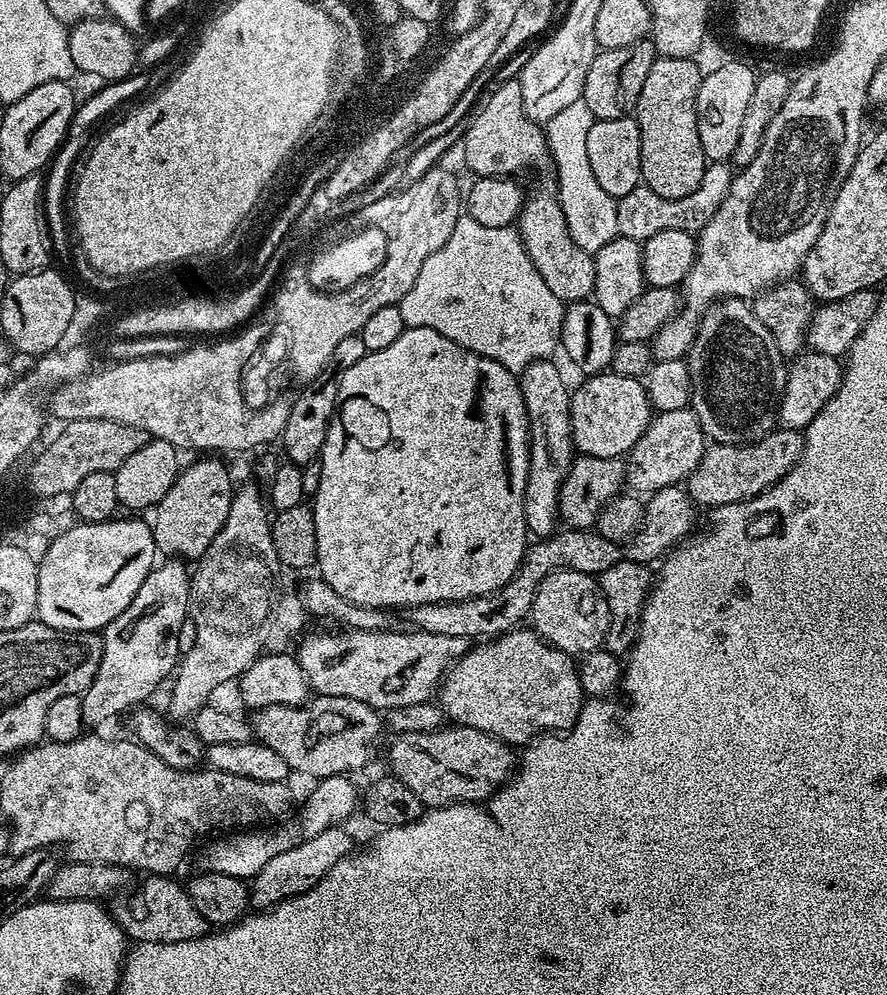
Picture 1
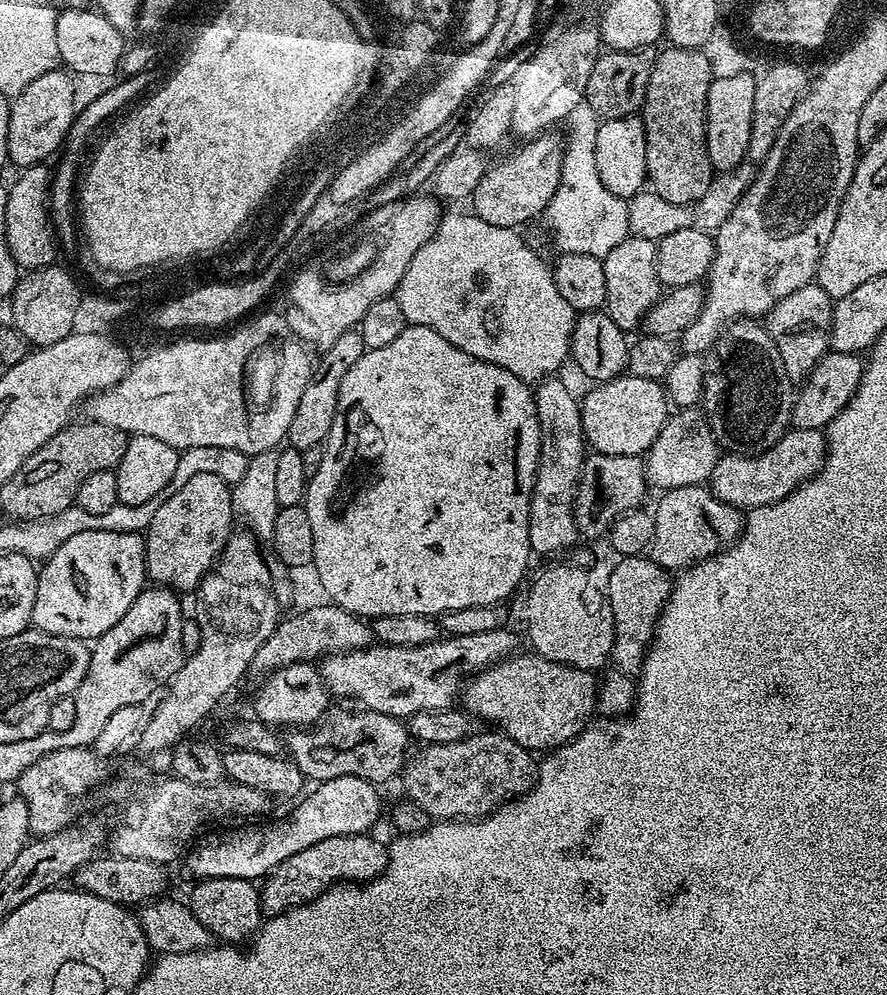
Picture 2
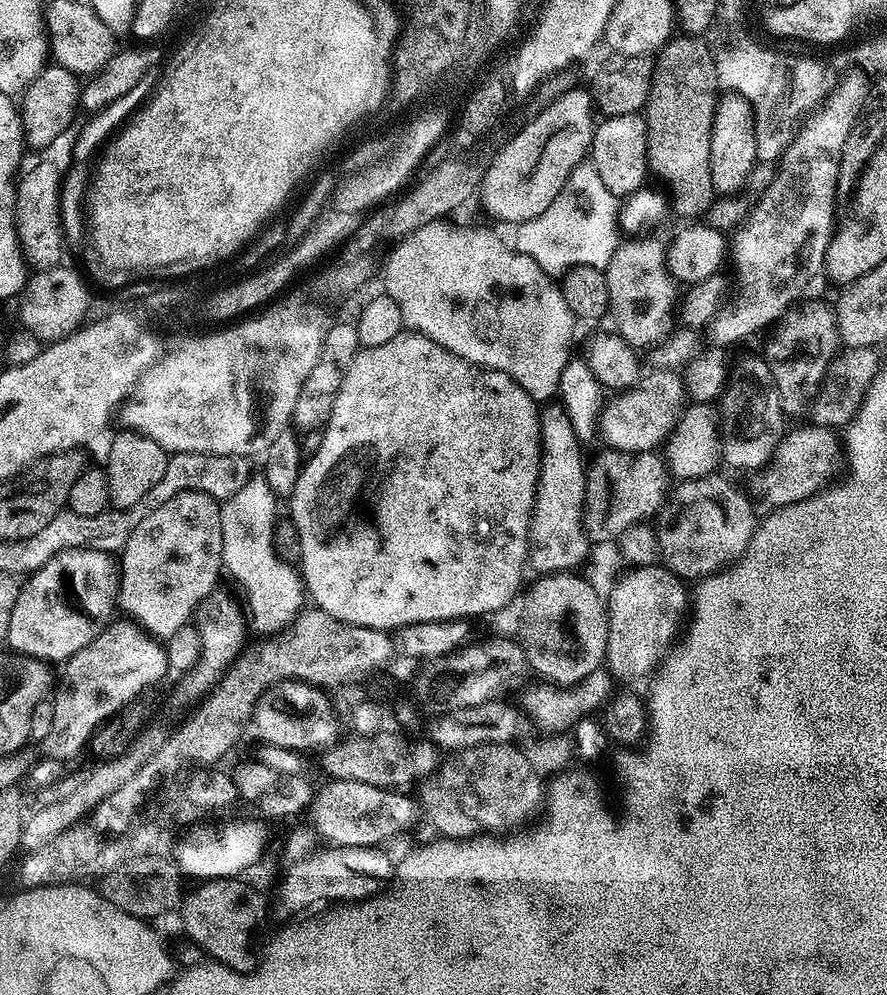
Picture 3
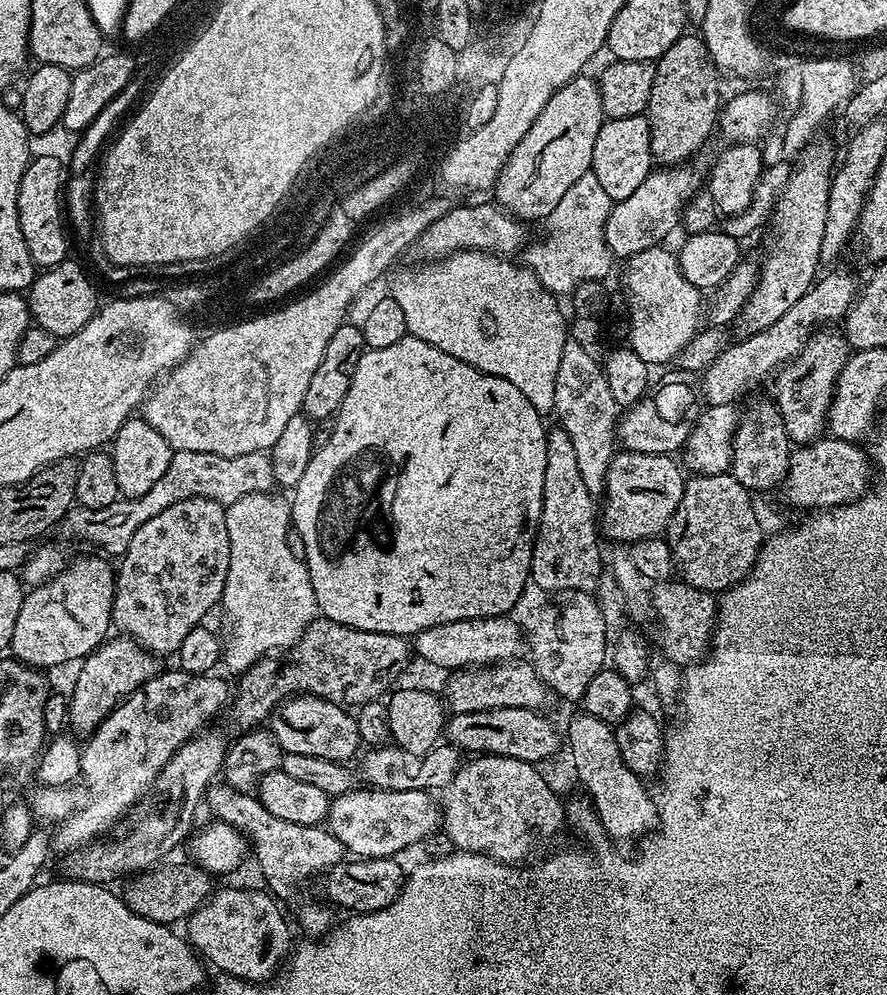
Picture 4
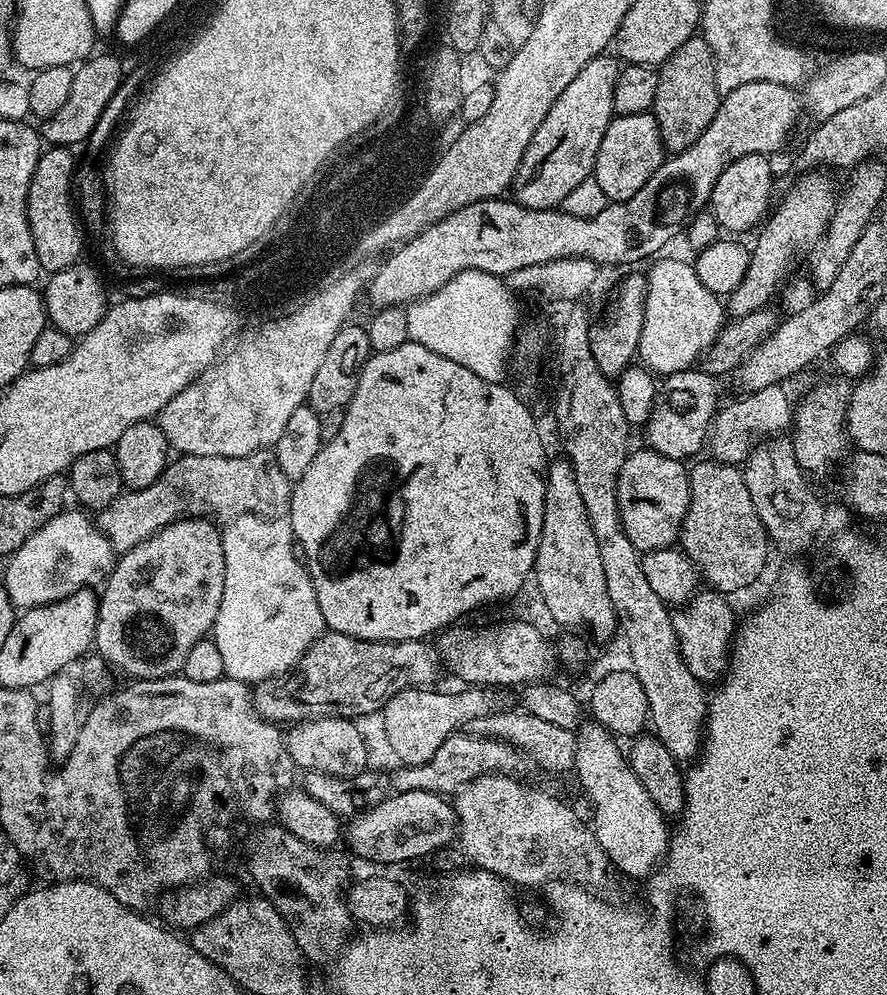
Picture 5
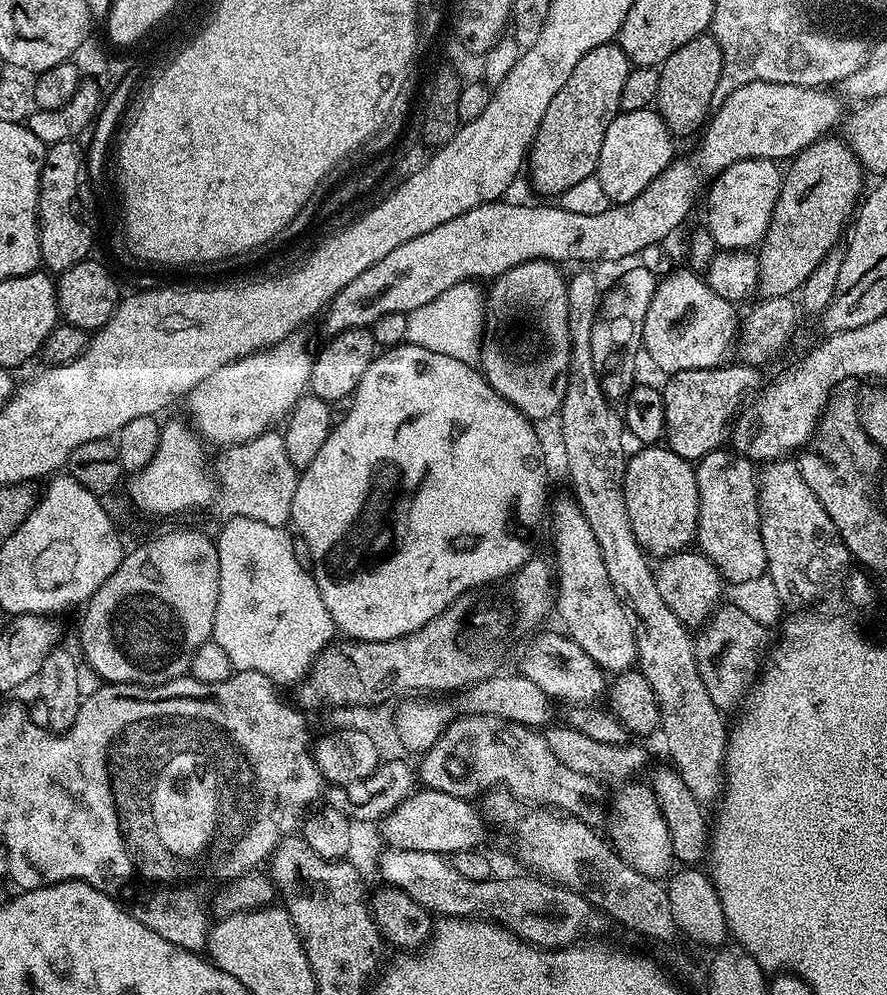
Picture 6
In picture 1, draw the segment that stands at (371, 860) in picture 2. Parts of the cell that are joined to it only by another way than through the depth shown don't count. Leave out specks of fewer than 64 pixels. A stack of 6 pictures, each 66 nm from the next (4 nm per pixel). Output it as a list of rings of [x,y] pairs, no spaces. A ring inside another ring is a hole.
[[[333,826],[322,830],[315,838],[302,842],[302,846],[290,846],[283,854],[277,856],[250,880],[250,904],[253,909],[272,908],[278,902],[289,900],[292,896],[310,890],[327,874],[331,868],[353,851],[352,836],[344,826]]]

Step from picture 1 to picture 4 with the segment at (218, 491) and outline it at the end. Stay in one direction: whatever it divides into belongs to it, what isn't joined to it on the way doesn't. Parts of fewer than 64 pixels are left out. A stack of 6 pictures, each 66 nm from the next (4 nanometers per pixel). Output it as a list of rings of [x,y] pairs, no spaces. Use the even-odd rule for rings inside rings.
[[[195,496],[194,498],[174,502],[174,506],[166,506],[166,510],[162,510],[162,514],[154,514],[154,518],[150,518],[150,522],[142,522],[142,526],[138,526],[138,534],[134,534],[134,538],[130,538],[130,546],[124,551],[119,564],[118,571],[115,573],[116,593],[112,603],[112,624],[115,627],[120,627],[121,630],[119,631],[125,637],[131,637],[141,648],[155,654],[157,657],[162,658],[167,652],[172,652],[172,654],[179,653],[182,638],[186,638],[186,634],[190,634],[190,630],[199,628],[205,623],[204,615],[215,604],[217,607],[221,603],[224,594],[224,583],[228,577],[228,567],[230,566],[230,534],[226,534],[225,505],[218,504],[208,498]]]

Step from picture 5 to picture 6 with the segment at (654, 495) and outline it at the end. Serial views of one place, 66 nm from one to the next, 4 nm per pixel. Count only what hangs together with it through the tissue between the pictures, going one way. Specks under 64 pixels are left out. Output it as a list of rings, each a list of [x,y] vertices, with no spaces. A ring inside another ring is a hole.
[[[644,446],[628,456],[624,475],[626,510],[640,547],[652,558],[673,556],[695,541],[698,524],[698,482],[693,461],[683,460],[667,446]]]

